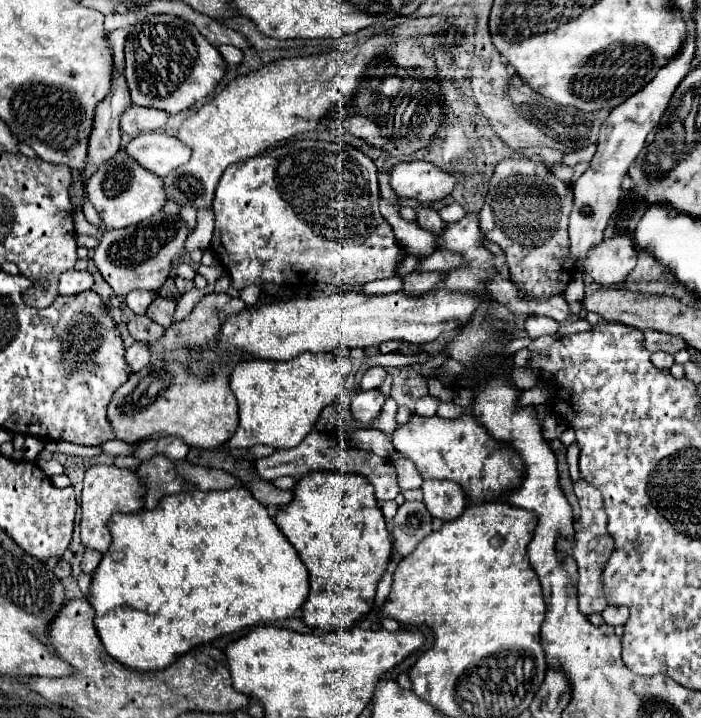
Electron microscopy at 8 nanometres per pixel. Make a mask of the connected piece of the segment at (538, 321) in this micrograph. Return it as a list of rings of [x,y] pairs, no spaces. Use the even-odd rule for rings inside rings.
[[[528,317],[524,329],[532,337],[538,337],[538,335],[556,335],[556,337],[560,337],[558,335],[560,325],[554,319],[548,319],[548,317]]]

